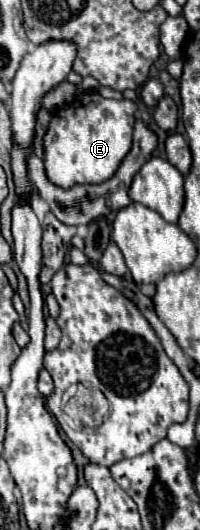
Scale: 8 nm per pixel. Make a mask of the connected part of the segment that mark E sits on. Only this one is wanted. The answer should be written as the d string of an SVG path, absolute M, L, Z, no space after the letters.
M103 97L99 103L89 101L83 105L81 101L73 101L71 105L55 111L43 137L43 163L47 179L63 189L111 179L119 163L131 151L135 113L135 101L113 101Z

